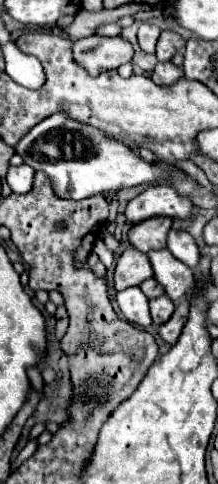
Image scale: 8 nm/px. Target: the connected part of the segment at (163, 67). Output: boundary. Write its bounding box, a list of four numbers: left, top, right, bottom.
[150,62,182,86]

